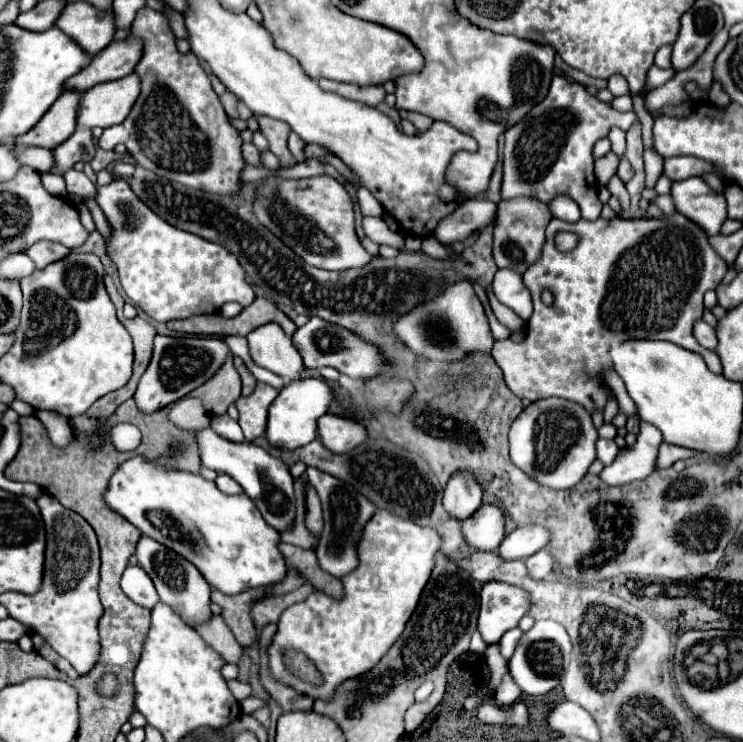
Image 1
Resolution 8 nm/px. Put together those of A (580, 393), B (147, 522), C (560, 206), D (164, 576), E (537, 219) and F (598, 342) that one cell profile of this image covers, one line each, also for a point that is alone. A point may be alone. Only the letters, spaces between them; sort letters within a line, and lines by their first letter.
A F
B
C
D
E

